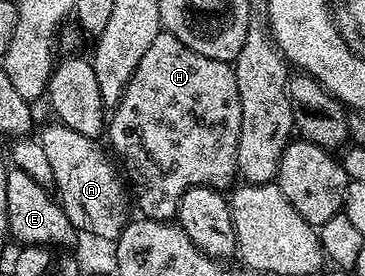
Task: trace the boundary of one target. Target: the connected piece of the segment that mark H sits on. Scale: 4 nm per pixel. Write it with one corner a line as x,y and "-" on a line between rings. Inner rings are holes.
165,31
158,33
156,40
152,43
152,47
148,47
148,52
144,55
144,59
140,59
140,67
136,67
132,79
126,84
126,90
120,99
120,103
113,106
112,112
109,114
108,137
109,133
111,145
109,145
109,148
111,150
114,148
115,151
118,152
119,158
117,157
117,160
124,170
124,177
128,182
128,189
132,194
133,204
136,206
137,211
139,209
139,214
141,214
142,217
151,217
154,221
170,221
171,219
177,218
180,199
192,187
207,185
209,189
217,189
219,191
229,190
239,176
240,91
236,87
236,75
234,74
233,64
228,61
221,61
220,59
197,54
196,51
192,51
190,47
186,47
184,43
170,33

